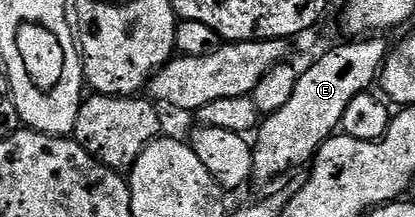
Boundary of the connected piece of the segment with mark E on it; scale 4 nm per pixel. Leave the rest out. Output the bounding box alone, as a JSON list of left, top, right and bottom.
[253,38,389,181]

